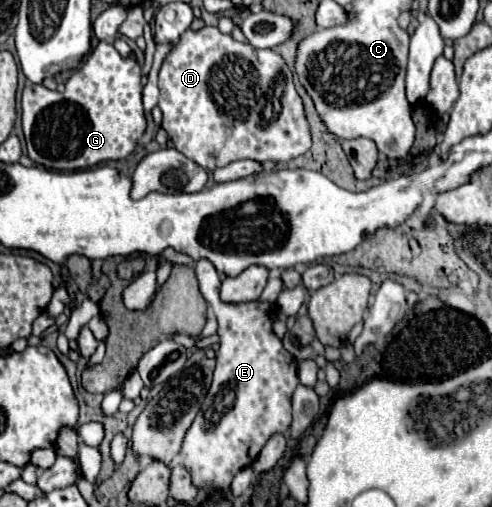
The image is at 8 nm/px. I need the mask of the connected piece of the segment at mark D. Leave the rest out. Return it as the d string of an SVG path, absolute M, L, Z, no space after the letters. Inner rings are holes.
M203 27L201 31L187 29L181 35L159 71L159 89L159 109L163 113L161 127L169 133L175 149L203 169L213 171L239 159L289 161L307 153L311 147L303 103L281 55L271 49L257 51L249 43L239 43L231 35L223 35L217 27Z

